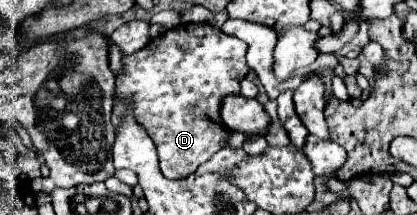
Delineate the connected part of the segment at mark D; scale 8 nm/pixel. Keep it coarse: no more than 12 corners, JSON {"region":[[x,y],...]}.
{"region":[[184,23],[124,59],[116,97],[180,179],[224,147],[244,41]]}

